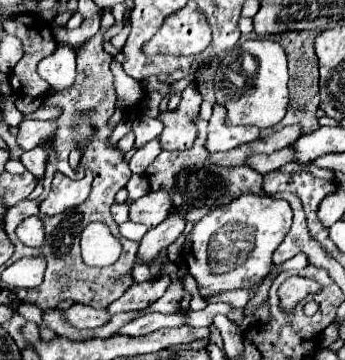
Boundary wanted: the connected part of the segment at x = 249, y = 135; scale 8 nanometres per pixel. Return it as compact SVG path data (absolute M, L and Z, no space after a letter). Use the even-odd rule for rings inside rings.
M218 103L214 105L214 113L208 125L208 141L206 141L208 151L228 151L242 143L250 143L258 137L260 137L258 127L248 127L248 125L230 127L226 123L226 107Z

